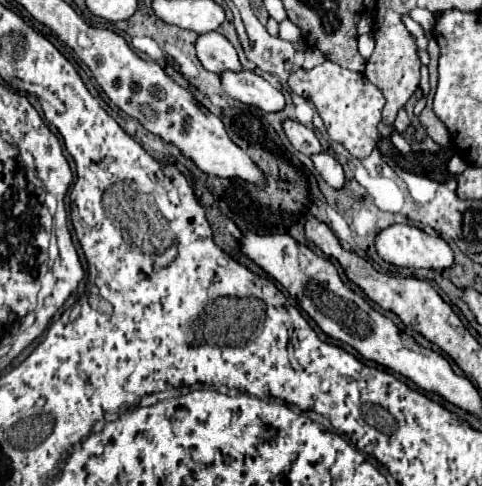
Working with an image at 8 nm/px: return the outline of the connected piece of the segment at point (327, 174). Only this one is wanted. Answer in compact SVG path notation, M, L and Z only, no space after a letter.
M318 153L318 155L312 155L310 157L314 161L314 167L316 171L324 177L324 181L328 185L332 185L334 189L342 189L344 187L344 169L342 165L328 153Z

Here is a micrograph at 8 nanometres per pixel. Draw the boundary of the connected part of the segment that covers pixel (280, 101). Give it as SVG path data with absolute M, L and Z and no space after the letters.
M226 71L220 75L220 79L224 91L240 103L254 105L270 113L282 111L286 107L284 95L254 71L242 71L242 73Z

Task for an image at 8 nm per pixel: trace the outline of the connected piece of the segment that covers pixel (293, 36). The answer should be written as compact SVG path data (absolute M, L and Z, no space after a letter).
M284 19L284 21L280 23L280 35L278 35L278 37L284 39L284 41L290 41L290 43L296 43L296 41L300 39L300 29L298 29L292 21Z

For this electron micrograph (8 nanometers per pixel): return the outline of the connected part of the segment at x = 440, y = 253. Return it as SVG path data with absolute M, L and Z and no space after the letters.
M390 225L376 237L378 255L392 265L408 269L448 269L454 253L448 245L438 245L438 237L410 225Z

